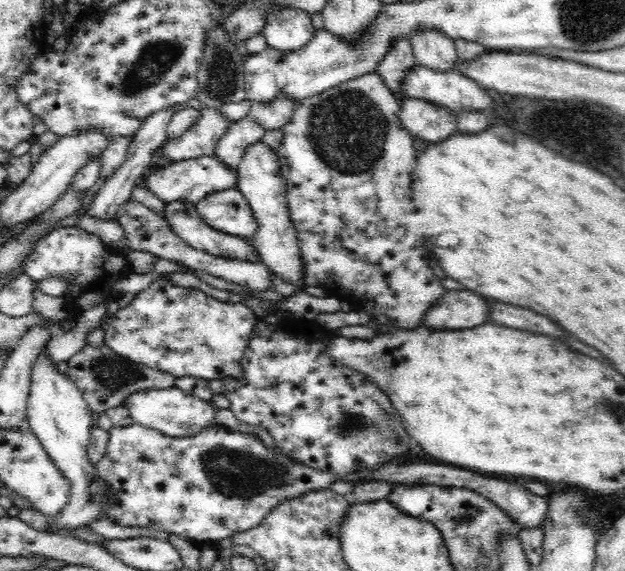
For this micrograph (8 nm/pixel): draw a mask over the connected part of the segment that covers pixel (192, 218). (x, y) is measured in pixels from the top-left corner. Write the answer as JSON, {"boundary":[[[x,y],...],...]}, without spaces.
{"boundary":[[[176,201],[163,207],[170,228],[187,245],[219,257],[257,262],[255,247],[243,238],[230,236],[209,227],[191,203]]]}

